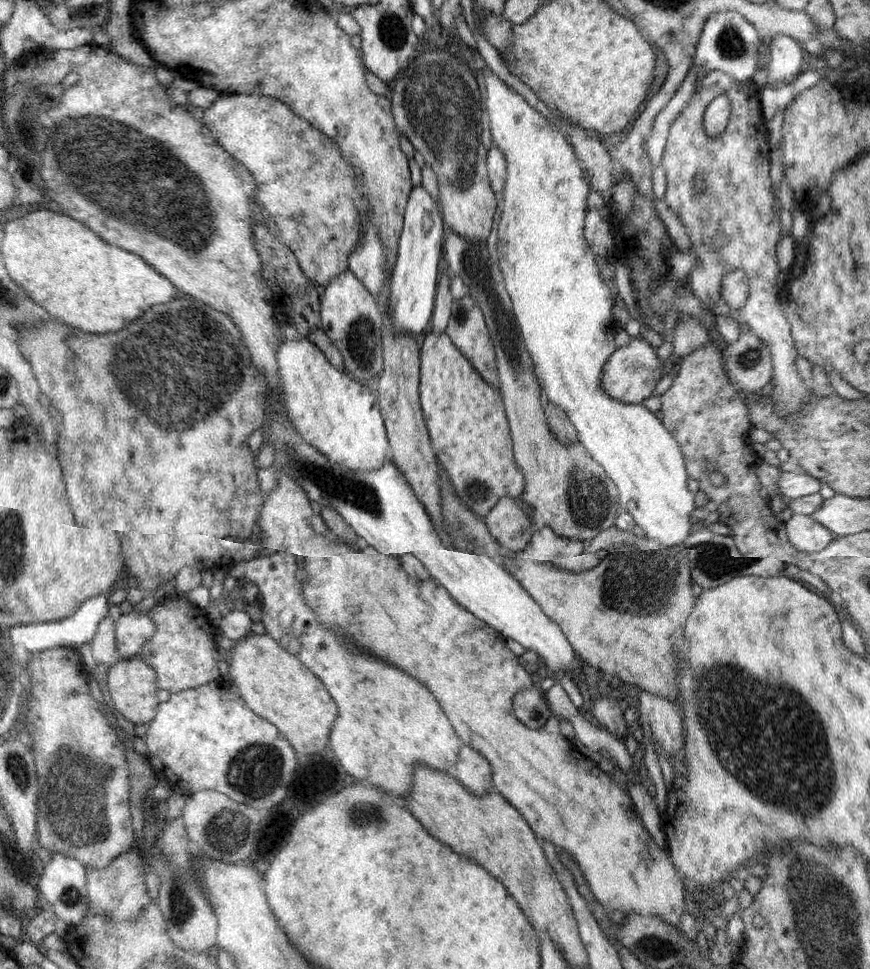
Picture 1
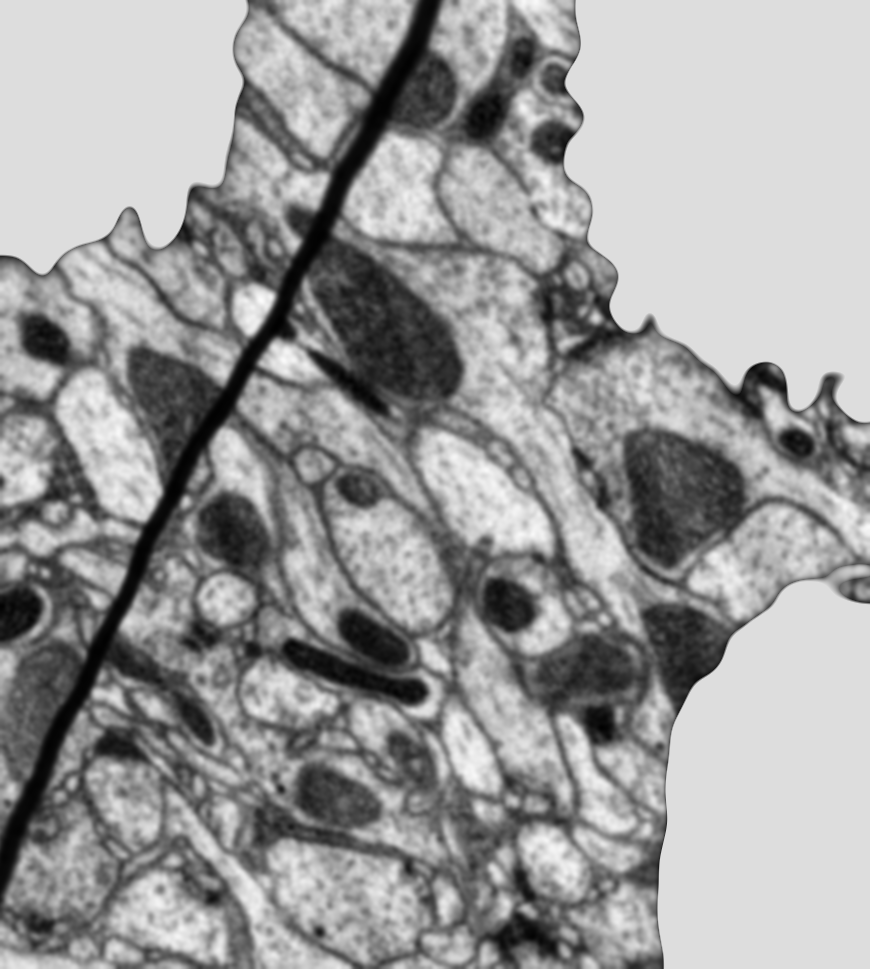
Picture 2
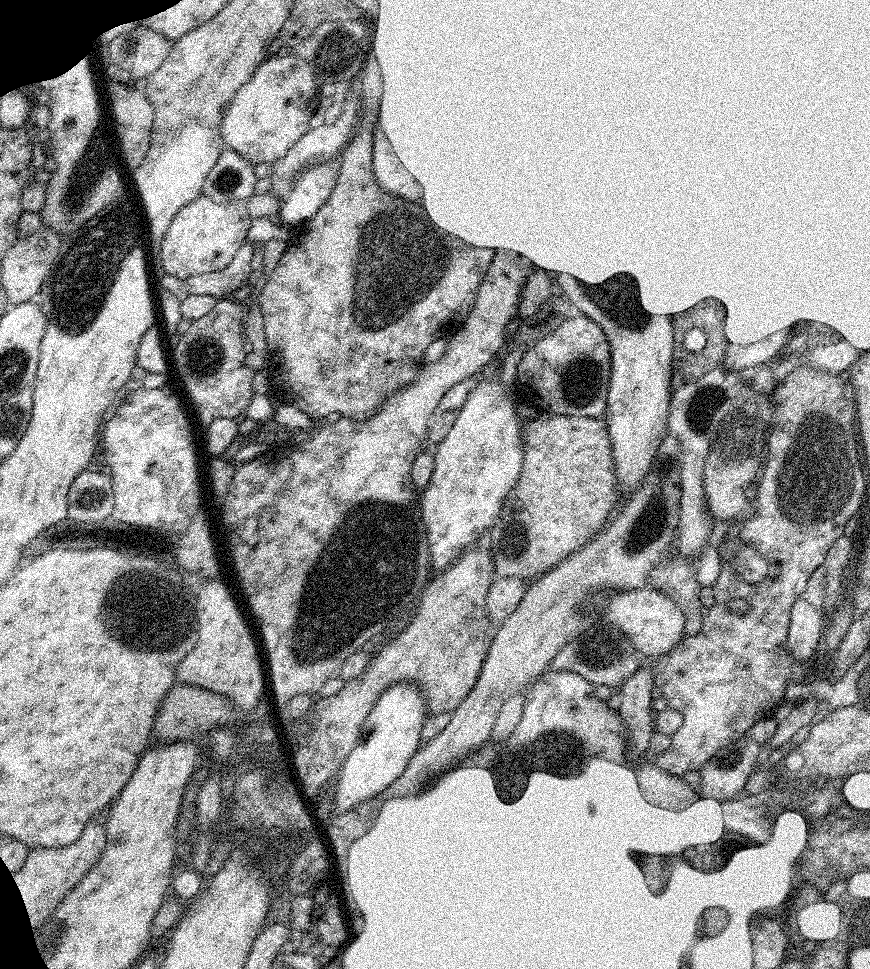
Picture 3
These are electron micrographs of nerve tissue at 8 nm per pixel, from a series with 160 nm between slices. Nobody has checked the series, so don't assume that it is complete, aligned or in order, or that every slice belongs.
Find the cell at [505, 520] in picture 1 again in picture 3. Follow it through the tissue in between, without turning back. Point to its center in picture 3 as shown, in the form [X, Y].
[505, 597]

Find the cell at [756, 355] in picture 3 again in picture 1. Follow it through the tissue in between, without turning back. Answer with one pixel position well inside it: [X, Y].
[413, 290]

